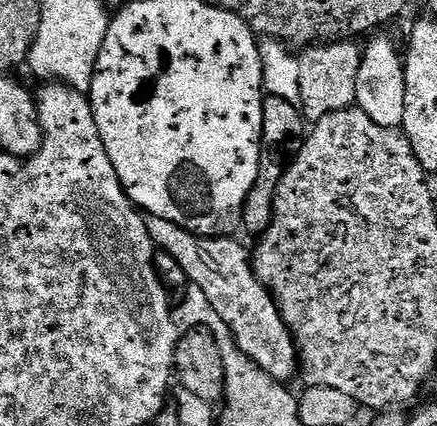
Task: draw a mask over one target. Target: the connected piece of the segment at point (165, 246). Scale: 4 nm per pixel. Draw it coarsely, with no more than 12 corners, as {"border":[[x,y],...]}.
{"border":[[147,218],[234,342],[270,378],[296,377],[295,337],[231,236]]}

